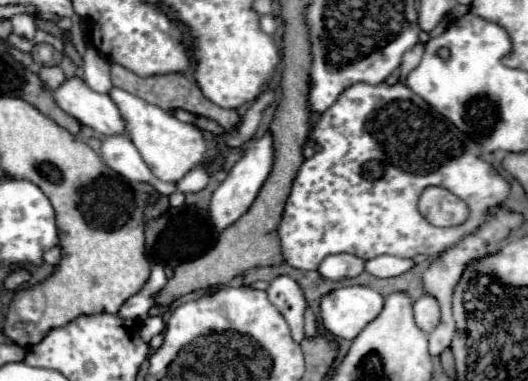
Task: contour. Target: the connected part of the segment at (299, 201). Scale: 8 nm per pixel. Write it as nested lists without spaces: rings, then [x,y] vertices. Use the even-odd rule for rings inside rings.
[[[359,82],[359,84],[353,84],[349,86],[349,90],[345,90],[337,102],[325,110],[325,114],[321,114],[319,122],[315,124],[315,128],[311,130],[311,138],[319,144],[319,152],[315,152],[313,158],[305,160],[295,182],[293,182],[293,190],[287,198],[287,204],[285,204],[285,212],[283,212],[283,218],[281,218],[281,224],[279,224],[279,240],[281,240],[281,250],[283,250],[283,258],[287,264],[299,268],[299,270],[317,270],[317,266],[321,264],[321,260],[325,256],[331,256],[331,254],[341,254],[341,252],[347,252],[347,254],[355,254],[359,256],[361,260],[371,260],[375,256],[381,256],[381,254],[391,254],[391,256],[399,256],[399,258],[413,258],[417,254],[425,254],[429,258],[435,258],[441,250],[445,250],[445,246],[451,246],[453,242],[459,242],[465,234],[473,232],[485,218],[485,210],[493,208],[493,206],[501,206],[503,200],[507,198],[509,194],[509,184],[503,180],[501,174],[495,172],[495,168],[491,164],[487,164],[485,160],[479,158],[479,146],[471,140],[471,138],[465,138],[465,134],[461,134],[461,130],[457,130],[449,120],[445,120],[441,114],[437,114],[421,96],[417,96],[415,92],[411,92],[405,84],[395,84],[395,86],[389,86],[389,84],[365,84],[365,82]],[[427,186],[441,186],[441,188],[447,188],[449,192],[453,192],[457,198],[461,198],[467,206],[469,206],[469,216],[463,224],[459,226],[449,226],[449,228],[437,228],[433,224],[429,224],[417,210],[417,200],[421,196],[421,192],[427,188]]]

